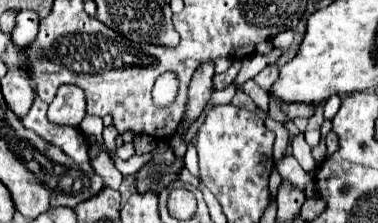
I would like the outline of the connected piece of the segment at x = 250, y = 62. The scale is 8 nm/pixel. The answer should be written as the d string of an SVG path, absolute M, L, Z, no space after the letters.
M274 48L272 50L272 54L268 54L268 56L262 56L262 54L254 54L252 58L246 58L244 60L244 64L242 64L242 70L238 72L238 76L234 78L234 86L240 86L240 84L244 84L244 82L248 82L248 80L252 80L266 64L270 64L270 62L276 62L278 58L280 58L280 54L282 54L282 50L280 48Z

